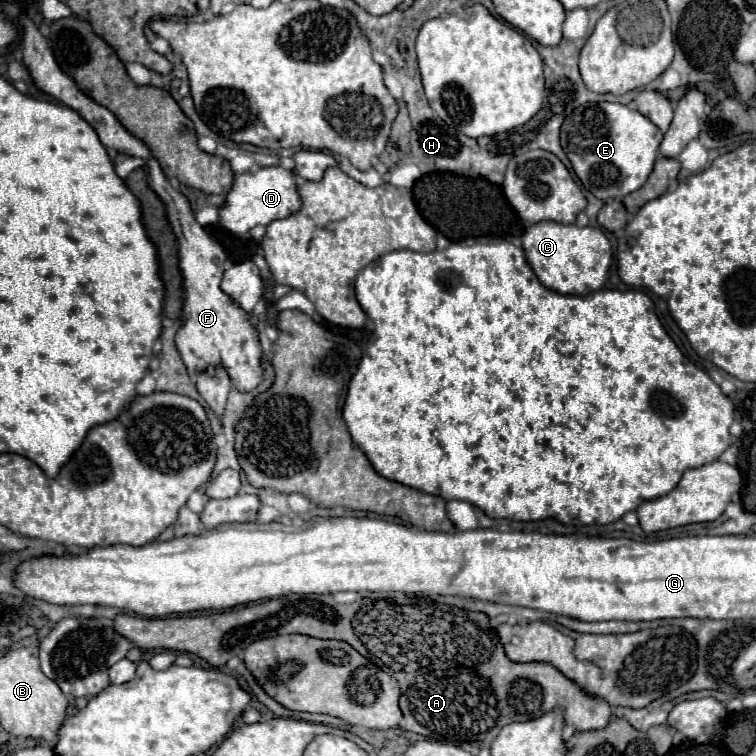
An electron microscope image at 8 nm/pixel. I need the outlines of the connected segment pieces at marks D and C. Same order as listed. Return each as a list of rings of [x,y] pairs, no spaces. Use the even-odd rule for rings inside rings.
[[[281,165],[275,167],[261,167],[257,173],[241,173],[235,175],[233,187],[227,193],[225,207],[219,213],[219,223],[235,233],[245,235],[255,225],[267,225],[275,219],[289,217],[301,209],[301,197],[297,193],[297,175],[291,169],[283,169]]]
[[[545,221],[531,225],[523,233],[521,241],[525,257],[539,281],[557,293],[589,295],[593,291],[603,289],[603,285],[609,279],[613,251],[609,239],[599,227],[577,227]]]

